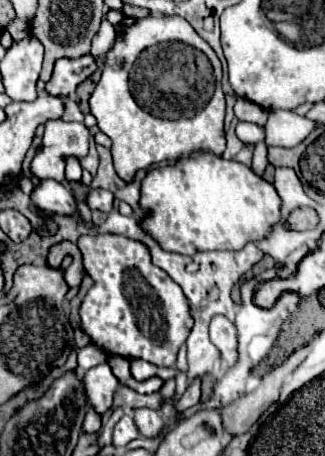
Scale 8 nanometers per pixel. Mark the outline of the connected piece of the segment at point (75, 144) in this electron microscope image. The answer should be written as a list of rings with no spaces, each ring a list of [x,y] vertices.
[[[49,120],[45,124],[41,150],[35,154],[31,162],[31,172],[41,180],[53,178],[57,182],[65,182],[65,158],[75,156],[81,160],[83,156],[87,156],[87,150],[89,130],[83,122]]]

